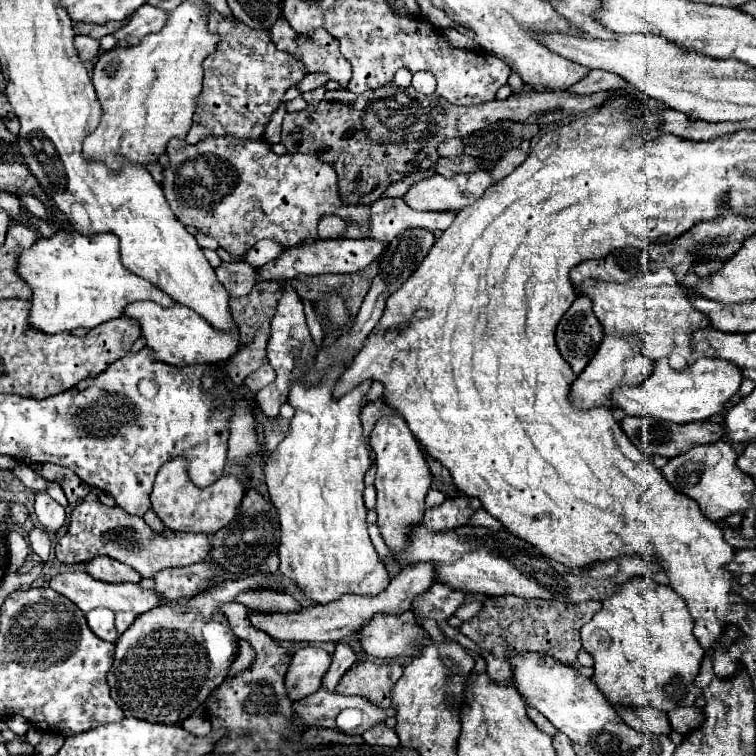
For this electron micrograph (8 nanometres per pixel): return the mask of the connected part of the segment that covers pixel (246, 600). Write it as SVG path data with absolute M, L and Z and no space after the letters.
M249 591L247 595L239 595L237 601L261 613L297 613L303 609L289 593L283 591Z

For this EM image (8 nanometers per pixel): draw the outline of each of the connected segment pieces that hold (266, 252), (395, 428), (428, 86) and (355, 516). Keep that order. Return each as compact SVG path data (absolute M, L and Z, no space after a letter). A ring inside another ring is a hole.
M269 239L257 241L257 243L249 249L245 261L247 261L249 265L253 265L253 267L263 267L265 263L277 259L283 251L285 251L285 247L283 247L281 243L275 243L273 239L271 239L271 241L269 241Z
M391 411L389 415L383 415L373 431L371 431L371 445L375 447L375 489L377 489L377 517L379 517L379 529L389 549L399 551L403 547L403 531L407 531L407 523L421 523L423 507L425 507L425 495L429 491L429 485L433 481L429 463L409 431L405 419Z
M427 71L413 73L413 89L419 93L433 93L435 91L435 77Z
M297 353L297 357L295 357L295 369L293 369L293 375L295 375L295 379L293 379L293 383L291 383L291 391L289 391L289 401L287 401L287 403L289 403L289 405L291 405L291 407L293 407L293 409L295 409L295 415L293 415L293 419L291 419L291 421L289 421L289 431L287 431L287 435L285 435L285 439L283 439L283 441L281 441L281 443L279 443L279 445L277 445L277 449L275 449L275 451L273 451L273 453L271 453L271 455L267 455L267 461L265 461L265 469L263 469L263 471L265 471L265 483L267 483L267 487L269 487L269 497L271 497L271 501L273 501L273 503L275 503L275 507L277 507L277 511L279 511L279 521L281 521L281 541L279 541L279 561L281 561L281 563L279 563L279 573L281 573L281 575L285 575L285 577L289 577L289 579L291 579L291 581L293 581L293 583L295 583L295 585L297 585L297 587L301 587L301 589L303 589L303 591L305 591L305 593L307 593L307 595L309 595L309 597L311 597L311 599L313 599L313 601L315 601L315 603L327 603L327 601L335 601L335 599L339 599L339 595L343 595L343 593L357 593L357 595L363 595L363 593L367 593L367 595L369 595L369 593L379 593L379 591L383 591L383 589L385 589L385 587L387 587L387 583L389 583L389 575L387 575L387 569L385 569L385 567L383 567L383 563L379 563L379 555L377 555L377 551L375 551L375 549L373 549L373 543L371 543L371 539L369 539L369 533L367 533L367 523L365 523L365 517L367 517L367 507L365 507L365 503L363 503L363 487L365 487L365 483L363 483L363 477L365 477L365 473L367 473L367 469L369 469L369 467L371 467L371 455L373 455L373 447L371 447L371 445L369 445L369 443L367 443L367 441L365 441L365 435L363 435L363 427L361 427L361 407L363 407L363 401L365 401L365 395L367 395L367 391L369 391L369 389L371 389L371 383L373 383L373 381L371 381L371 379L367 379L367 381L363 381L363 383L361 383L361 385L357 385L357 387L355 387L355 389L353 389L353 391L349 391L349 393L345 393L345 395L343 395L343 397L339 397L339 399L335 399L335 397L333 397L333 389L335 389L335 385L337 385L337 381L339 381L339 377L341 377L341 373L343 373L343 369L345 369L345 367L347 367L347 365L349 365L349 359L345 359L345 361L335 361L335 363L331 363L331 365L329 365L329 367L327 367L327 369L321 369L321 371L319 371L319 369L317 369L317 361L315 361L315 359L309 359L309 361L305 361L305 359L301 359L301 357L299 357L299 353ZM317 371L319 371L319 379L317 379L317 383L313 383L313 385L309 385L309 383L307 383L307 375L311 375L311 373L317 373Z

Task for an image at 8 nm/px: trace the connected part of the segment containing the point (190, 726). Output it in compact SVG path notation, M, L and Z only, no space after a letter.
M187 717L181 727L187 729L191 735L207 735L207 717Z

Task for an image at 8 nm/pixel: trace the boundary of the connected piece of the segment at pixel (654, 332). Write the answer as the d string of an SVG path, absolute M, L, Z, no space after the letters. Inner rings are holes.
M659 269L625 283L587 279L581 287L581 293L593 301L593 311L607 335L625 335L633 331L639 333L643 339L643 355L653 361L665 357L676 370L684 370L688 366L693 329L711 325L709 319L693 307L693 301L687 297L687 291L681 287L671 269Z

